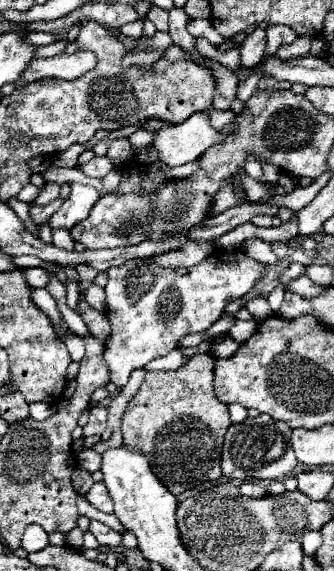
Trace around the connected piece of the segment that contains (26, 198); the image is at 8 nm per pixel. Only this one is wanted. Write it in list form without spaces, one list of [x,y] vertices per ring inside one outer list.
[[[28,184],[28,186],[24,186],[20,192],[18,192],[18,200],[20,202],[26,202],[26,204],[32,204],[34,202],[34,198],[40,194],[40,188],[38,186],[34,186],[34,184]]]

